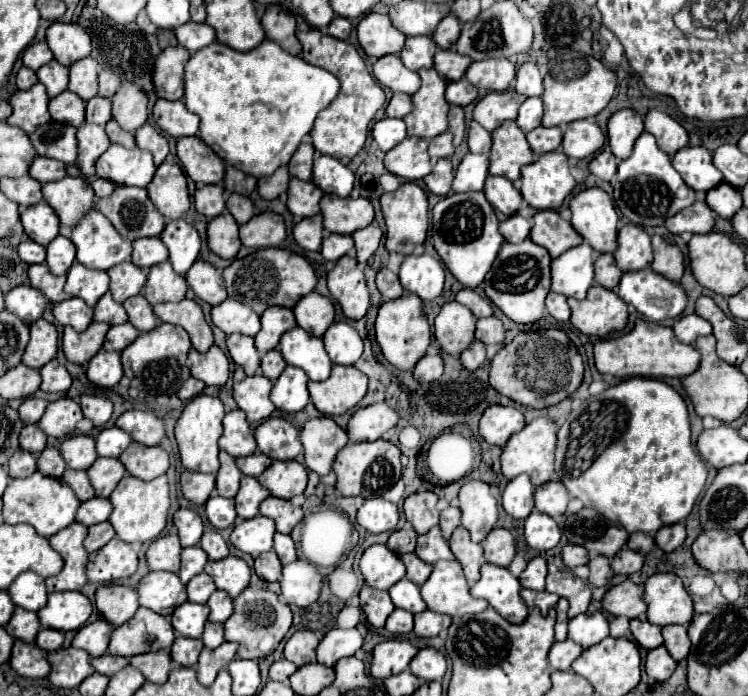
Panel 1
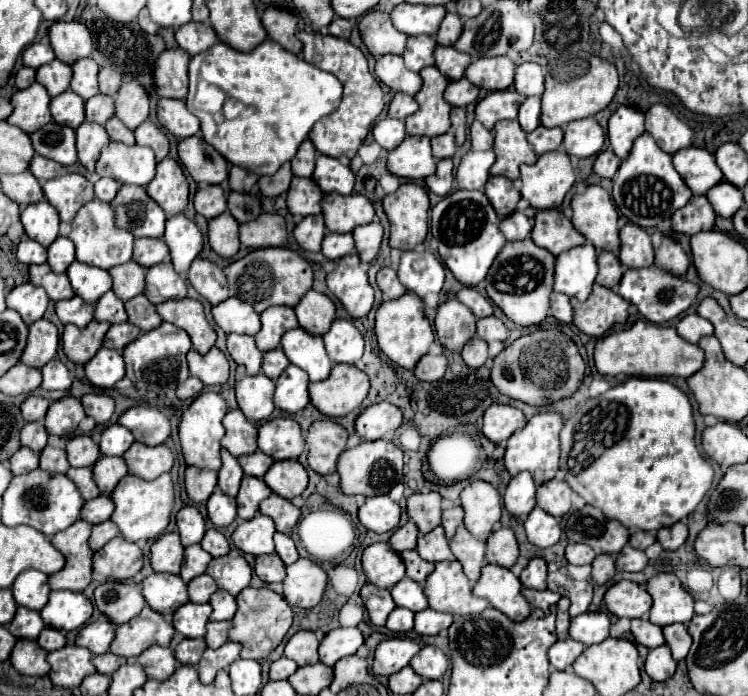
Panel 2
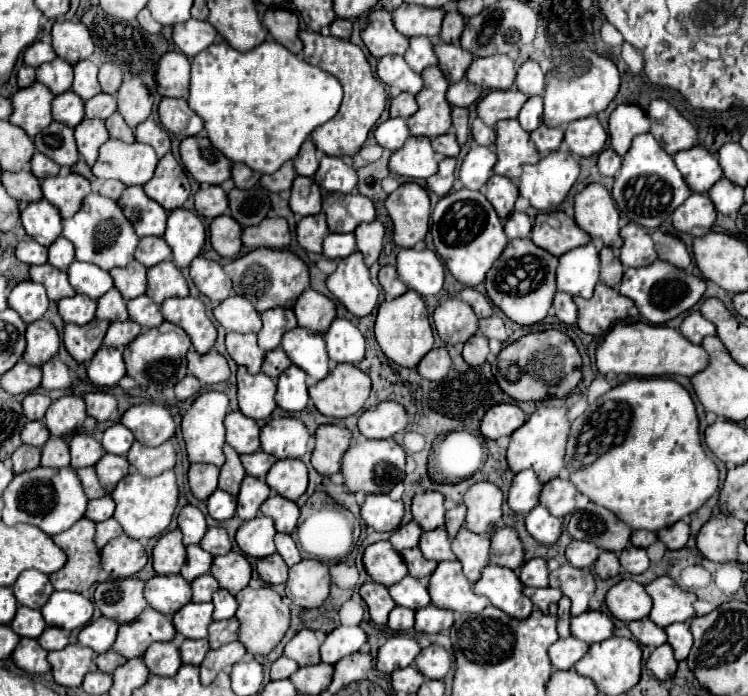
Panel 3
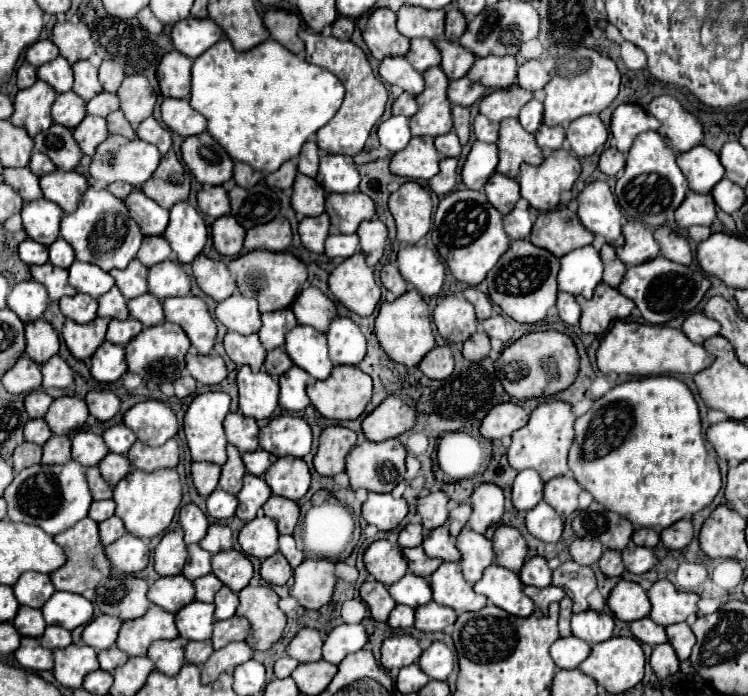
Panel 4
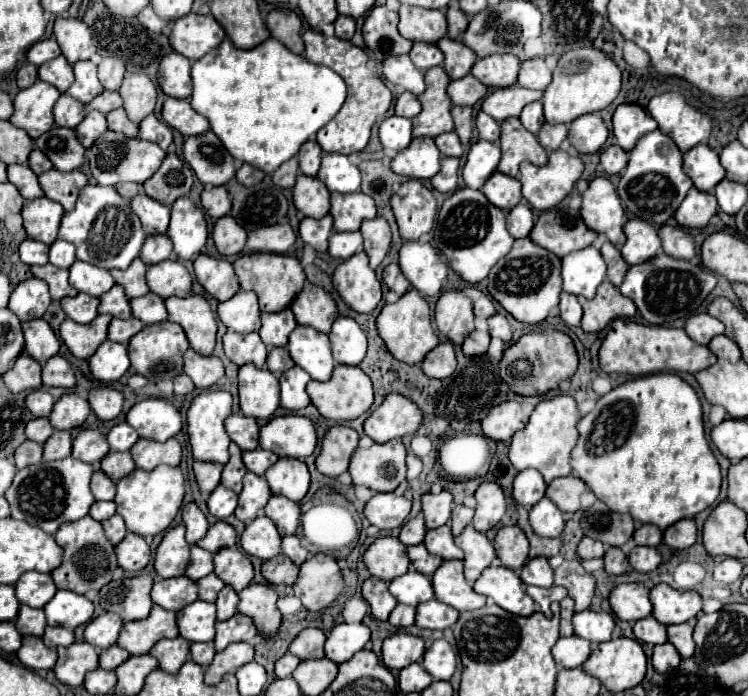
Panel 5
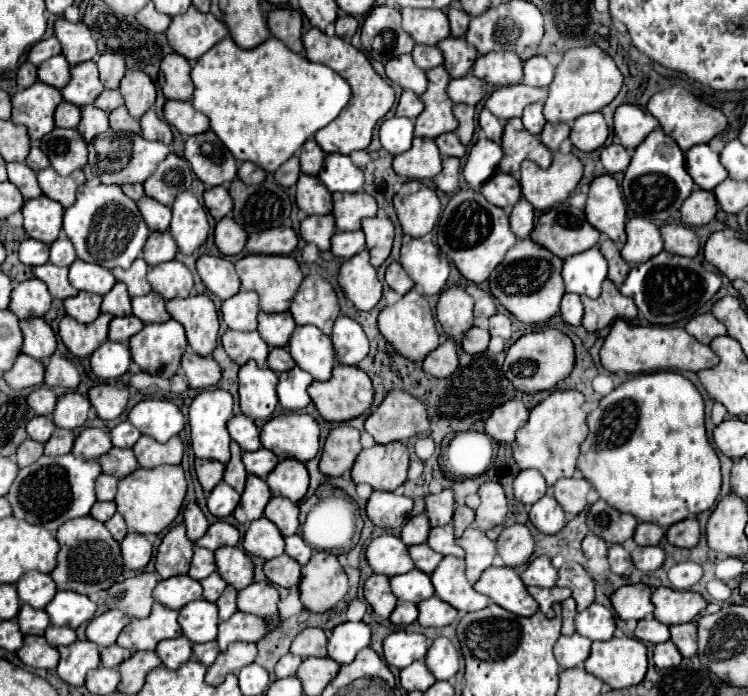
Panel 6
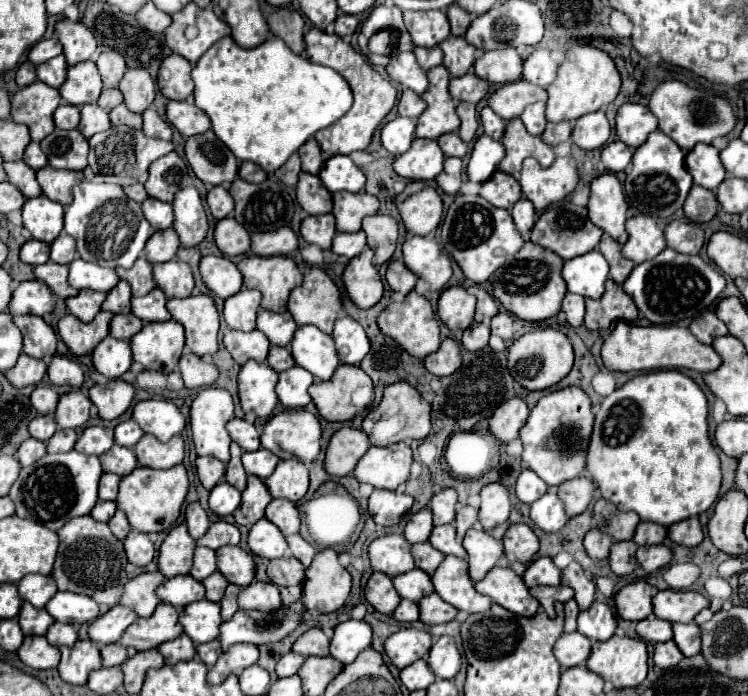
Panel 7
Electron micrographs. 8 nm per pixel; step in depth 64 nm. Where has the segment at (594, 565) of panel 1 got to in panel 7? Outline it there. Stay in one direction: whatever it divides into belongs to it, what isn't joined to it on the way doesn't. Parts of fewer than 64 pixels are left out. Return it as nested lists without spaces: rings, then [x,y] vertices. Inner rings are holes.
[[[614,542],[610,546],[610,568],[614,574],[618,576],[626,576],[632,574],[636,570],[636,544],[634,542]]]

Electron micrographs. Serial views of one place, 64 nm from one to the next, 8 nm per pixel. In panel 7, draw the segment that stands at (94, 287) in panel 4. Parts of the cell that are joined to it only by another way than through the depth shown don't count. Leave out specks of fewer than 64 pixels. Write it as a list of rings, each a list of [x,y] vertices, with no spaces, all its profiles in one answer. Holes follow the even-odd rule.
[[[76,258],[70,264],[70,276],[68,282],[76,290],[98,290],[98,292],[108,292],[118,284],[118,276],[112,268],[104,268],[92,262],[86,262],[82,258]]]

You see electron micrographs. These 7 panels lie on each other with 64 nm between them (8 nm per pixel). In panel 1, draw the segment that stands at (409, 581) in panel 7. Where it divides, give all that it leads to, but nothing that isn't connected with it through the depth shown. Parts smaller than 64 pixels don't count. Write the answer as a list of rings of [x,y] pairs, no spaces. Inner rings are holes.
[[[402,578],[400,582],[396,582],[390,590],[388,590],[392,602],[396,608],[402,608],[402,610],[408,610],[412,614],[418,614],[418,612],[424,612],[426,610],[426,604],[420,596],[420,588],[412,582],[408,582],[408,578]]]

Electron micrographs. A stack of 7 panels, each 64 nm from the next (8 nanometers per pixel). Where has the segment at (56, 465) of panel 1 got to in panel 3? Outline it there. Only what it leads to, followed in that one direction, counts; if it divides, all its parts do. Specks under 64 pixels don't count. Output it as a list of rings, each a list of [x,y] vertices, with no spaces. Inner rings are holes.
[[[50,438],[42,448],[42,466],[64,468],[70,466],[70,450],[62,438]]]

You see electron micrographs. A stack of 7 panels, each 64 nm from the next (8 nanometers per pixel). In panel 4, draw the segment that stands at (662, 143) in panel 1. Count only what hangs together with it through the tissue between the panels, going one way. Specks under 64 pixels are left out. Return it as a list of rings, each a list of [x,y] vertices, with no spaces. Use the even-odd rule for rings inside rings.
[[[658,96],[648,104],[648,112],[660,120],[658,134],[672,142],[672,150],[688,152],[702,142],[702,124],[686,112],[672,96]]]

